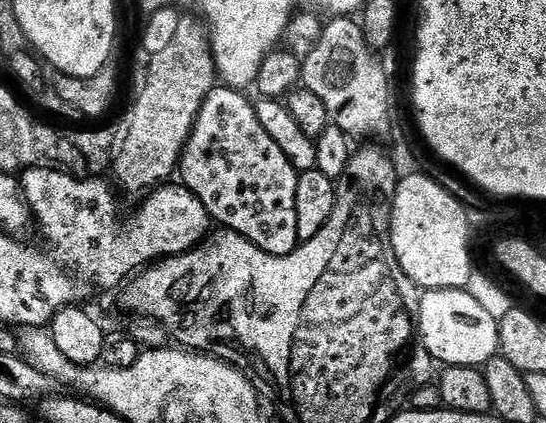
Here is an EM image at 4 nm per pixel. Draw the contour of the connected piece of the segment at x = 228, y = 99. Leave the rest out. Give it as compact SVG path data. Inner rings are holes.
M216 85L209 97L205 97L183 156L179 159L177 175L183 178L180 179L182 186L199 198L220 228L241 233L241 237L270 255L288 255L301 243L297 233L297 181L300 172L296 171L289 157L281 153L277 141L265 133L261 121L257 121L255 103L243 95L246 94L242 90Z

